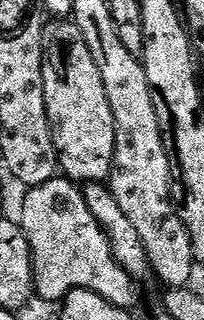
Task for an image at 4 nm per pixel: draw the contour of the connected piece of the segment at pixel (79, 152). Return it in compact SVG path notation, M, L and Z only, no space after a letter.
M49 21L44 27L44 37L44 91L52 135L56 137L56 152L60 156L60 170L77 184L107 183L112 177L112 163L116 161L116 120L102 72L98 72L98 64L75 21Z

